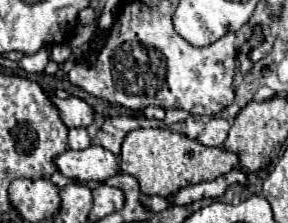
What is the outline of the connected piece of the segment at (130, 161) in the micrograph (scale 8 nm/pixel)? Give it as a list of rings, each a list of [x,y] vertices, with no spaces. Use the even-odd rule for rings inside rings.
[[[134,129],[122,141],[120,169],[138,179],[142,195],[168,197],[186,185],[214,181],[216,177],[232,171],[238,165],[238,157],[226,149],[204,147],[194,139],[168,129]]]

